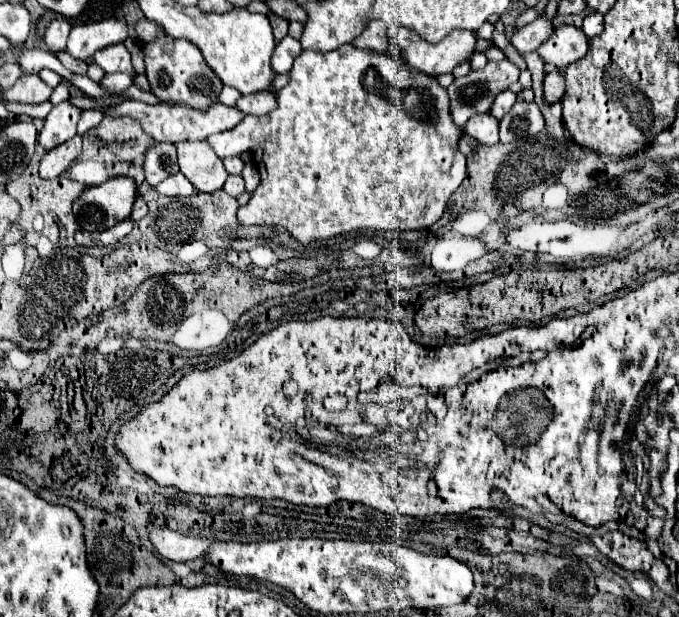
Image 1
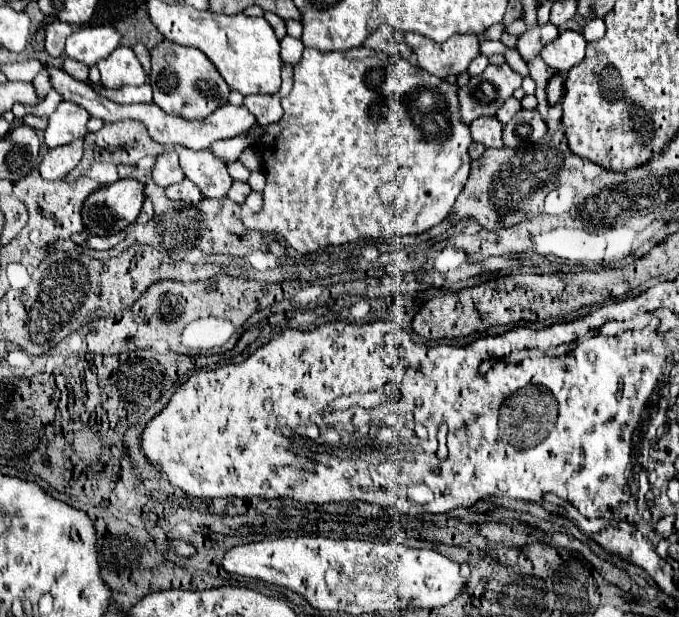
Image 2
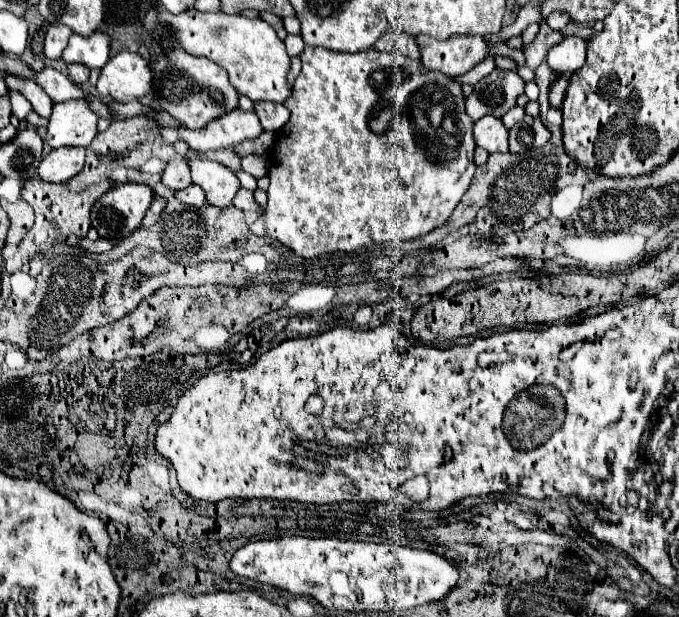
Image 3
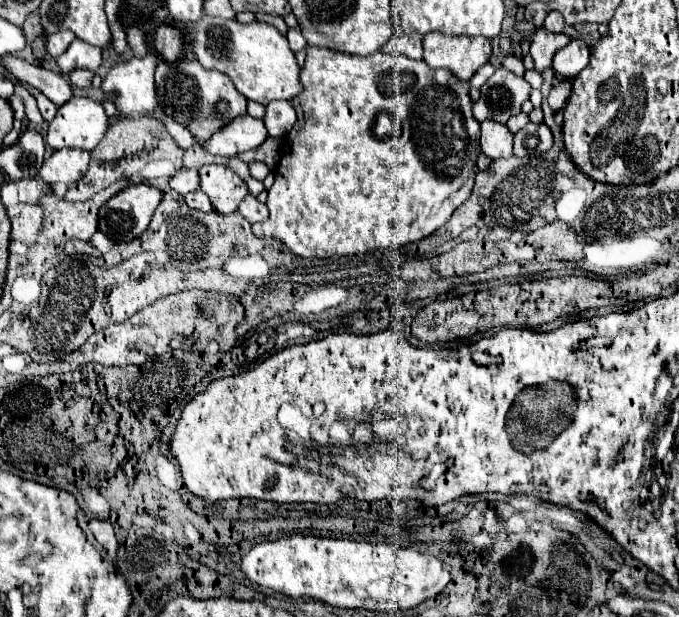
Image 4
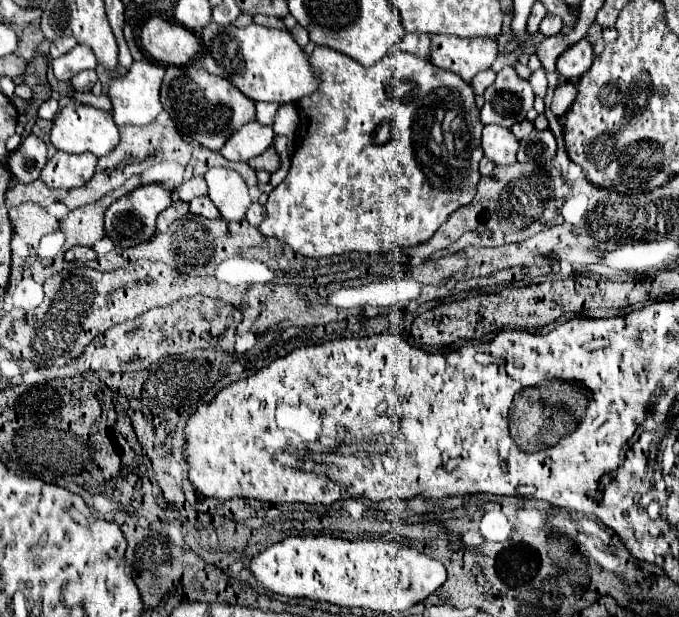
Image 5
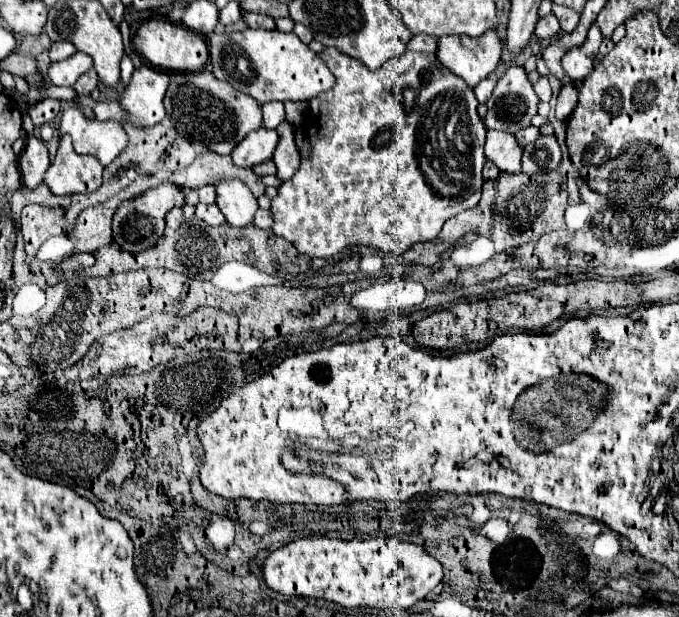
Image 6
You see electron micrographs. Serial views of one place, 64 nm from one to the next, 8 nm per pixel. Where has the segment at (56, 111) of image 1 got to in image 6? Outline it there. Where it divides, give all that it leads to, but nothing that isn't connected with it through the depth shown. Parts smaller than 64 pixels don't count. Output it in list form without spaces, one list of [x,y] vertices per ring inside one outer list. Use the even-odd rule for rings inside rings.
[[[66,108],[60,124],[60,136],[70,134],[74,150],[78,154],[90,154],[100,160],[102,166],[112,164],[120,152],[128,146],[128,134],[120,122],[90,120],[80,108]]]

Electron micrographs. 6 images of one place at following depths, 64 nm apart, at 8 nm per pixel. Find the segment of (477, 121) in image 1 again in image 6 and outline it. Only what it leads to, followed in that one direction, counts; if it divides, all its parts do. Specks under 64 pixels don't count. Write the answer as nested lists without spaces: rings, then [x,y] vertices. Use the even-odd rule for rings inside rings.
[[[488,130],[484,152],[486,152],[486,158],[492,160],[502,172],[508,172],[508,174],[522,172],[522,148],[518,146],[516,138],[510,136],[508,132]]]

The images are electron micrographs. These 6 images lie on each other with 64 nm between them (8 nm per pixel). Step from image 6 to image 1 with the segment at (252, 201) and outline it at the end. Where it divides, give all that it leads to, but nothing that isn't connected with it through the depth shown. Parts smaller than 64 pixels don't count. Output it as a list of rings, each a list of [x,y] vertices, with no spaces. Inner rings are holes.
[[[180,142],[176,148],[180,172],[198,192],[212,194],[224,188],[228,172],[208,142]]]

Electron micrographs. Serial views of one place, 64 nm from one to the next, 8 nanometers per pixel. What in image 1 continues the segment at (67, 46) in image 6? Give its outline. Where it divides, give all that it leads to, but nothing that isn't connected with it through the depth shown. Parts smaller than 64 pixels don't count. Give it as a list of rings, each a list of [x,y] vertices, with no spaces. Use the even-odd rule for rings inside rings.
[[[54,20],[54,22],[48,26],[46,36],[44,36],[44,42],[46,42],[48,50],[54,52],[54,54],[66,50],[66,40],[68,40],[70,30],[72,30],[70,22],[66,22],[66,20]]]

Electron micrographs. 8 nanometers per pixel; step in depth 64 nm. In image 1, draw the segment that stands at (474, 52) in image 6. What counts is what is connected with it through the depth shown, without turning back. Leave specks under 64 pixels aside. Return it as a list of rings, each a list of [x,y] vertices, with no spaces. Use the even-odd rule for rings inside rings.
[[[390,26],[390,50],[394,56],[408,62],[412,68],[426,72],[428,76],[440,76],[440,74],[450,74],[456,66],[460,66],[472,58],[472,54],[476,52],[476,36],[474,36],[474,32],[454,30],[442,42],[430,44],[424,38],[416,36],[416,32],[412,32],[410,28]]]

